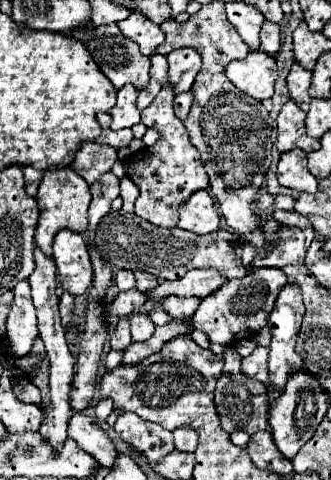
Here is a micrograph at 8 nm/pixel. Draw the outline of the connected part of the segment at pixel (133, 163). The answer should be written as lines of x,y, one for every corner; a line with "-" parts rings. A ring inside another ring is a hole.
160,53
152,55
150,75
152,75
152,79
160,81
162,91
156,95
152,105
141,112
141,122
148,127
158,129
162,137
158,139
156,147
146,147
144,151
126,157
122,163
124,163
126,175
140,189
134,213
140,215
142,219
148,219
150,223
154,223
158,227
176,227
178,205
188,195
192,195
194,191
206,189
208,187
208,175
204,173
204,167
202,167
202,161
200,161
196,147
188,139
188,131
186,131
184,123
174,115
172,105
174,105
176,93
172,91
172,83
168,83
166,55
160,55

